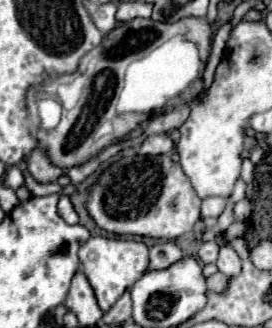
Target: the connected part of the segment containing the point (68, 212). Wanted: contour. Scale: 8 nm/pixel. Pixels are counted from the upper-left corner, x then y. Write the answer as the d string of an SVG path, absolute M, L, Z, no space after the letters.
M61 194L61 198L59 198L59 214L67 224L77 224L77 220L79 220L77 212L71 204L71 198L67 194Z

